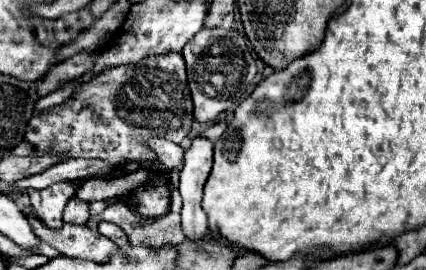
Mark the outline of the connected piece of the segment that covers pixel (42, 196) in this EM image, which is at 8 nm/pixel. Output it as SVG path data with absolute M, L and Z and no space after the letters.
M70 181L56 183L42 191L32 189L32 193L28 193L28 197L30 197L30 205L32 205L36 217L42 219L50 227L60 227L64 207L76 195L76 189L78 189L78 185L70 183Z

